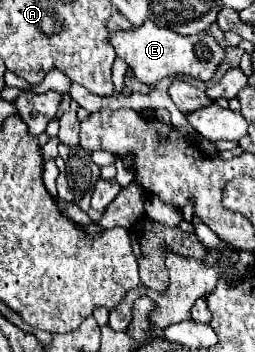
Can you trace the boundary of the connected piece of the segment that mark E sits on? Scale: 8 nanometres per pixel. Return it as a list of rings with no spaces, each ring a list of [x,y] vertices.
[[[147,21],[145,25],[135,27],[133,31],[113,33],[111,45],[115,47],[117,57],[121,57],[131,67],[135,77],[149,87],[155,87],[165,77],[171,77],[171,79],[193,77],[199,81],[209,81],[227,55],[225,47],[209,33],[183,37],[179,33],[173,33],[171,29],[153,25],[153,21]]]

